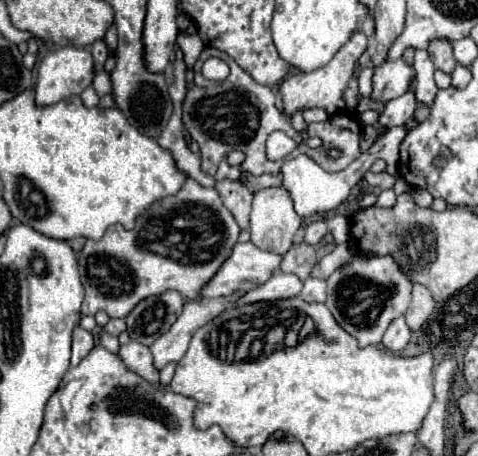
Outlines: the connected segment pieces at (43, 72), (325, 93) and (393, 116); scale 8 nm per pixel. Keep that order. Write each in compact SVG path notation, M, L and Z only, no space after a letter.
M63 46L51 50L39 64L39 76L35 82L35 102L39 106L55 104L61 100L67 100L69 96L81 94L95 78L95 60L91 50L77 48L77 46Z
M357 32L349 38L349 42L333 56L333 60L315 70L315 72L299 72L299 74L293 74L293 76L287 76L281 86L279 86L279 96L281 96L281 102L283 102L283 112L287 116L293 116L297 110L309 110L309 108L323 108L327 110L329 116L335 116L337 112L345 112L345 100L343 100L343 92L355 72L355 62L359 60L359 56L365 52L367 48L367 36Z
M411 84L403 96L399 96L399 98L385 104L383 114L379 116L379 124L387 126L387 128L405 124L407 120L413 118L415 108L417 108L417 100L415 100L415 88Z

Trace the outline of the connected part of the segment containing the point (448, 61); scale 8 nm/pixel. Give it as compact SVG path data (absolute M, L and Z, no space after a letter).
M445 38L433 40L433 42L429 44L427 52L429 52L435 68L439 68L439 70L443 70L443 72L447 72L447 74L451 74L453 68L457 66L455 56L453 56L453 48L451 48L451 42L445 40Z

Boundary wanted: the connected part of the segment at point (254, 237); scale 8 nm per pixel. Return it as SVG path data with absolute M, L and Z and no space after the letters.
M265 188L253 198L251 242L275 254L291 248L291 238L299 230L301 218L293 210L293 202L285 188Z

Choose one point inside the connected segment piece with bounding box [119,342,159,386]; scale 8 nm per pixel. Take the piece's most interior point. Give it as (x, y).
(136, 356)

